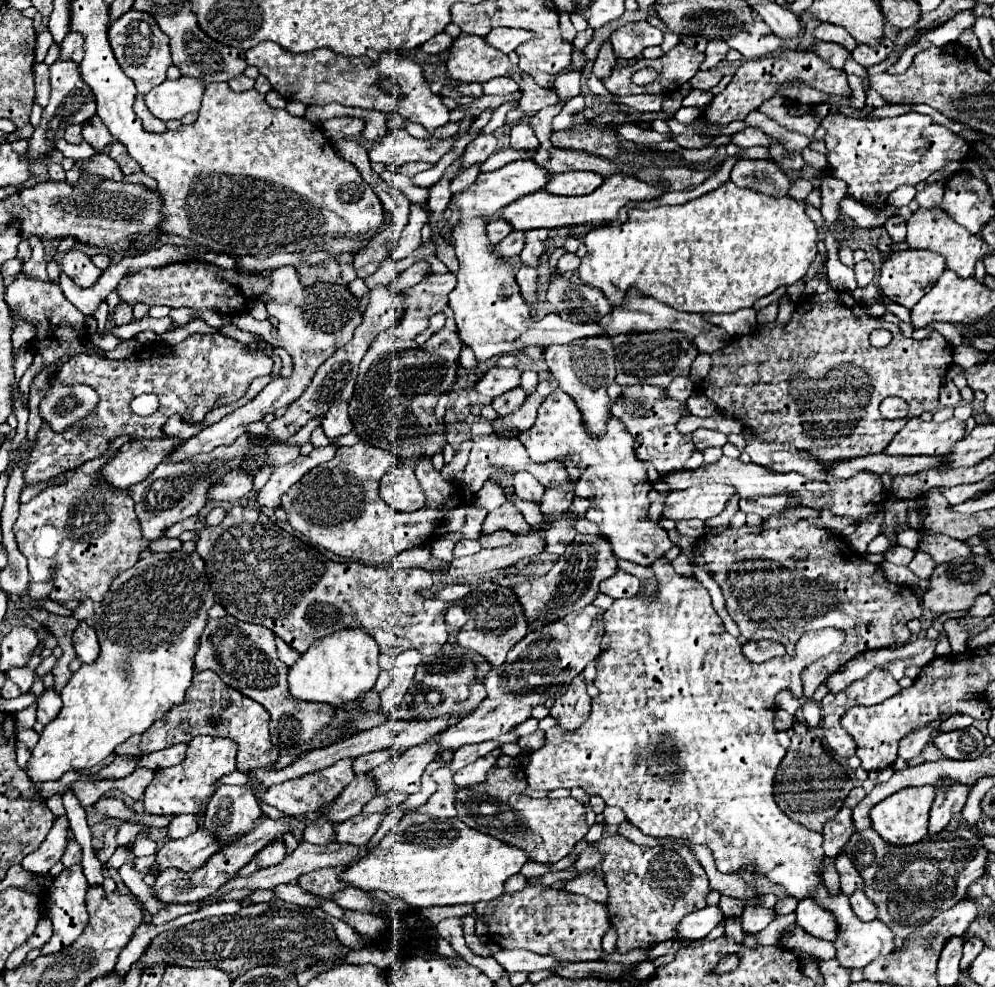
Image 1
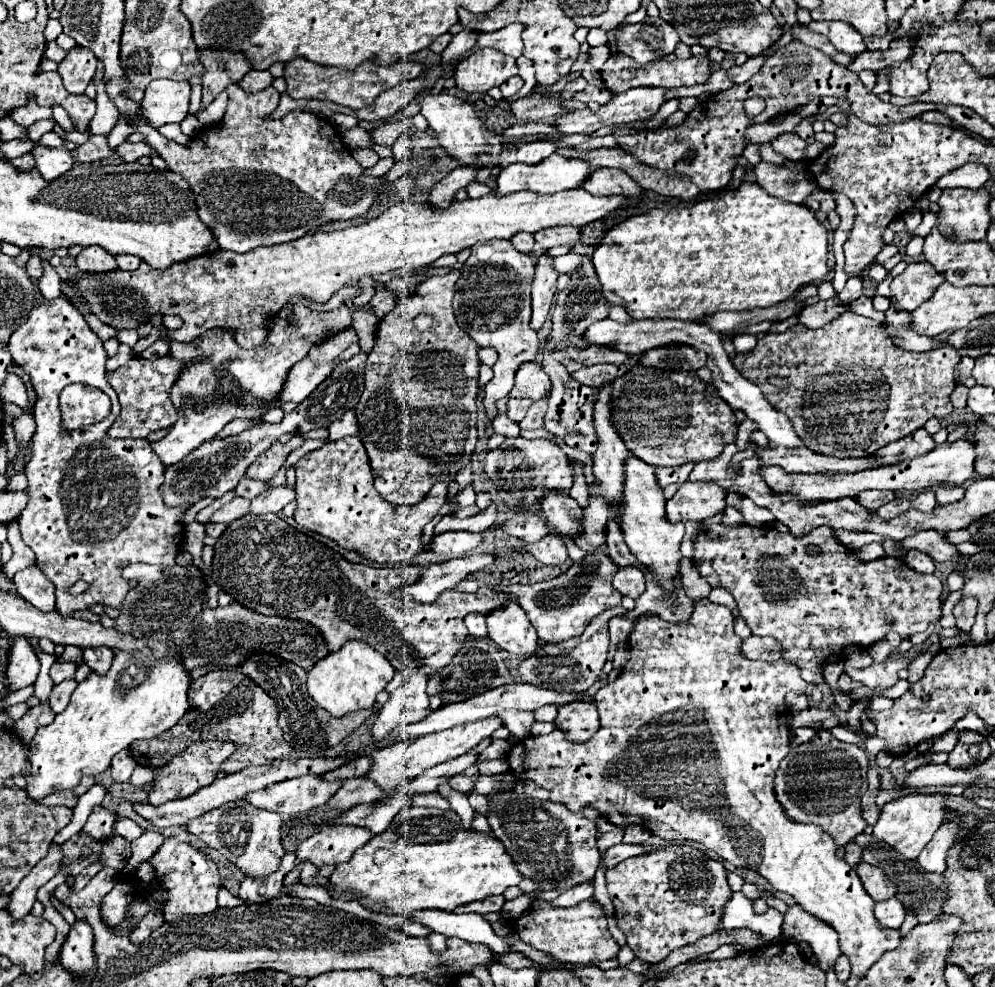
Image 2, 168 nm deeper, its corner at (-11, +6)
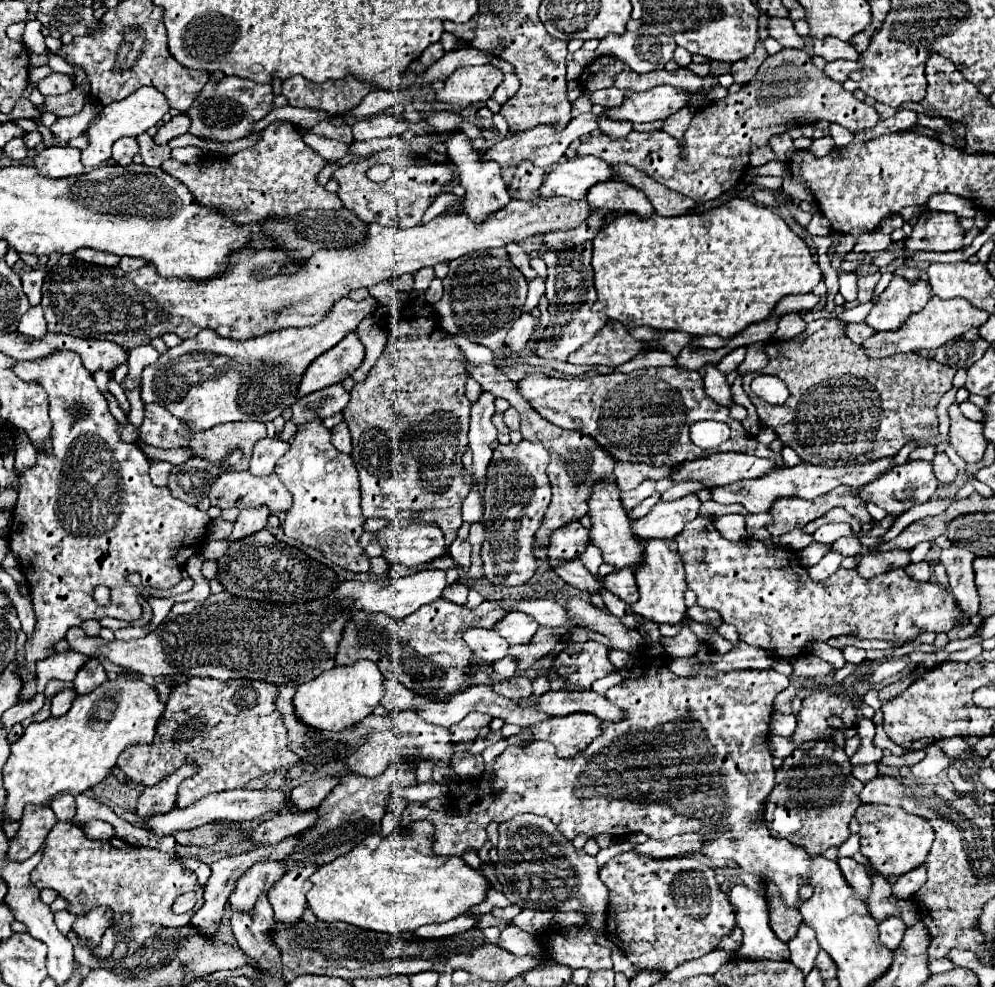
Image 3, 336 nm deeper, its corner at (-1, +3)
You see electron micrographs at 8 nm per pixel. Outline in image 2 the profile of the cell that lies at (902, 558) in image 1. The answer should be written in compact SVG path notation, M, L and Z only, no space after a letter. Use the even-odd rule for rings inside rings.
M908 552L904 560L916 572L922 572L922 574L932 574L934 572L934 560L930 560L930 556L926 556L924 552Z

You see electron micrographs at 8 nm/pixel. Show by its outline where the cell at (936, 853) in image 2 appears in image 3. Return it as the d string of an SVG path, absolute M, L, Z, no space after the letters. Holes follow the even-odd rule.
M922 865L916 867L916 871L898 877L898 881L892 885L892 895L896 899L910 899L924 883L926 883L926 867Z

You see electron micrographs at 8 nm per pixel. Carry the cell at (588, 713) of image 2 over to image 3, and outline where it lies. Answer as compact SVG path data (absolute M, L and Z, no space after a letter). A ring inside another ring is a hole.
M574 713L566 717L550 717L530 727L534 739L550 741L556 747L556 755L562 759L576 757L584 751L602 731L602 721L596 715Z

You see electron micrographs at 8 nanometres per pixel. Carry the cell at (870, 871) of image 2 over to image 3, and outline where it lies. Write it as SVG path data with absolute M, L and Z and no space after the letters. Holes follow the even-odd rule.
M872 875L872 893L870 893L870 913L880 923L888 917L906 917L908 927L914 927L916 921L920 921L920 909L914 901L898 901L892 897L890 883L880 877Z

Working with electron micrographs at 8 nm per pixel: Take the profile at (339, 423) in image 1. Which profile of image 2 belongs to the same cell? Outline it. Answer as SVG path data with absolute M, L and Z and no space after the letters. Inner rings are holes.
M354 410L346 412L340 420L330 424L328 432L330 432L330 440L340 440L340 438L346 438L346 436L356 436L358 434L358 424L356 424Z

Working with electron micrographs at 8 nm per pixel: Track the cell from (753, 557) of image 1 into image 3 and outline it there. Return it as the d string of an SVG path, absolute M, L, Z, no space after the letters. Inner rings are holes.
M698 515L680 535L676 535L676 543L678 553L684 559L686 583L698 595L698 605L704 609L716 609L726 623L738 629L742 641L772 651L776 659L796 659L806 651L806 643L828 641L840 635L854 635L858 639L882 639L890 641L894 647L902 647L924 631L948 633L958 625L958 621L968 617L958 609L958 603L950 591L946 591L942 585L918 583L904 569L894 569L868 581L862 579L854 569L840 567L826 581L814 583L810 581L806 567L798 563L792 551L782 547L766 547L756 539L732 543L718 533L710 517Z

